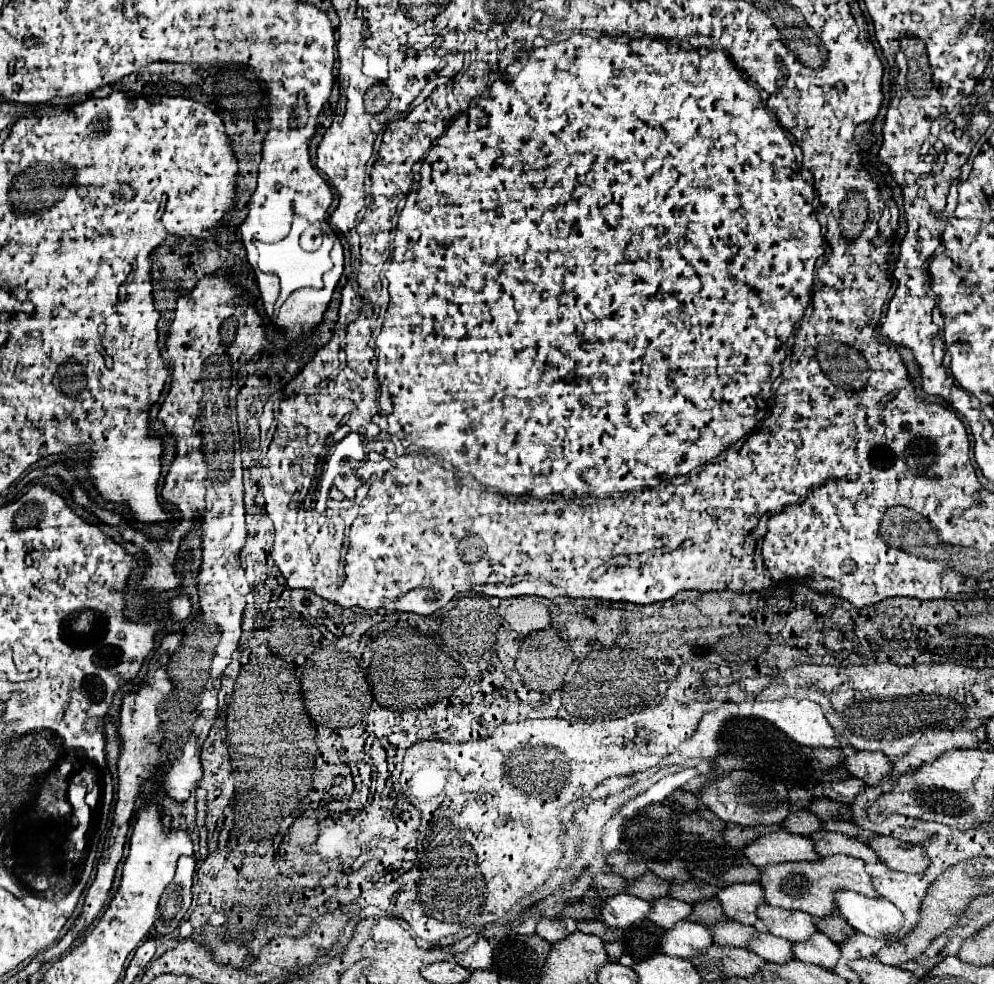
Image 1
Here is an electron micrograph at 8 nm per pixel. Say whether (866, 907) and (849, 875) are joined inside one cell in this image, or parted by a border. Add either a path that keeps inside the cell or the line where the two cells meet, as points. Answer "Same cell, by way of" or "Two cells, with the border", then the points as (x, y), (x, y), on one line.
Two cells, with the border (836, 911), (836, 903), (834, 902), (836, 890), (848, 889), (871, 897), (876, 897), (879, 895)

